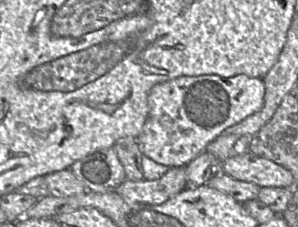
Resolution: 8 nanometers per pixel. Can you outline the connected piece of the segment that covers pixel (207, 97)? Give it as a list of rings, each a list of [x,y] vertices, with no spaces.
[[[215,74],[180,76],[158,83],[149,92],[149,114],[143,130],[137,138],[142,153],[158,164],[169,168],[185,167],[227,128],[258,112],[264,104],[265,85],[262,78],[243,74],[221,77]]]

